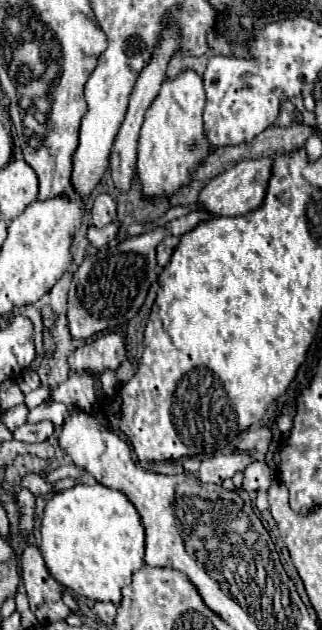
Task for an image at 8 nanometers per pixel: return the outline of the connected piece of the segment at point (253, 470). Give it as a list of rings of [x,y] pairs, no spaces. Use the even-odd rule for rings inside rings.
[[[254,459],[246,469],[244,469],[244,479],[240,488],[235,488],[238,493],[240,489],[245,491],[266,491],[274,479],[272,469],[266,465],[262,459]]]

